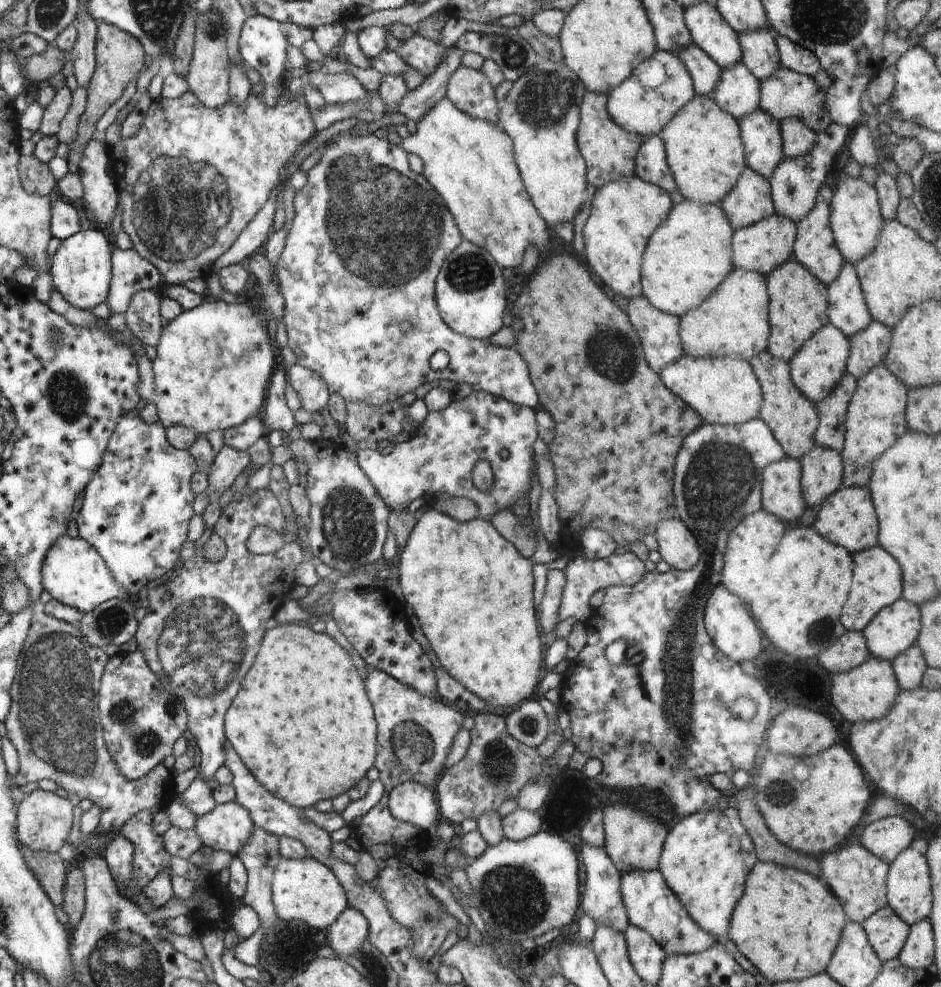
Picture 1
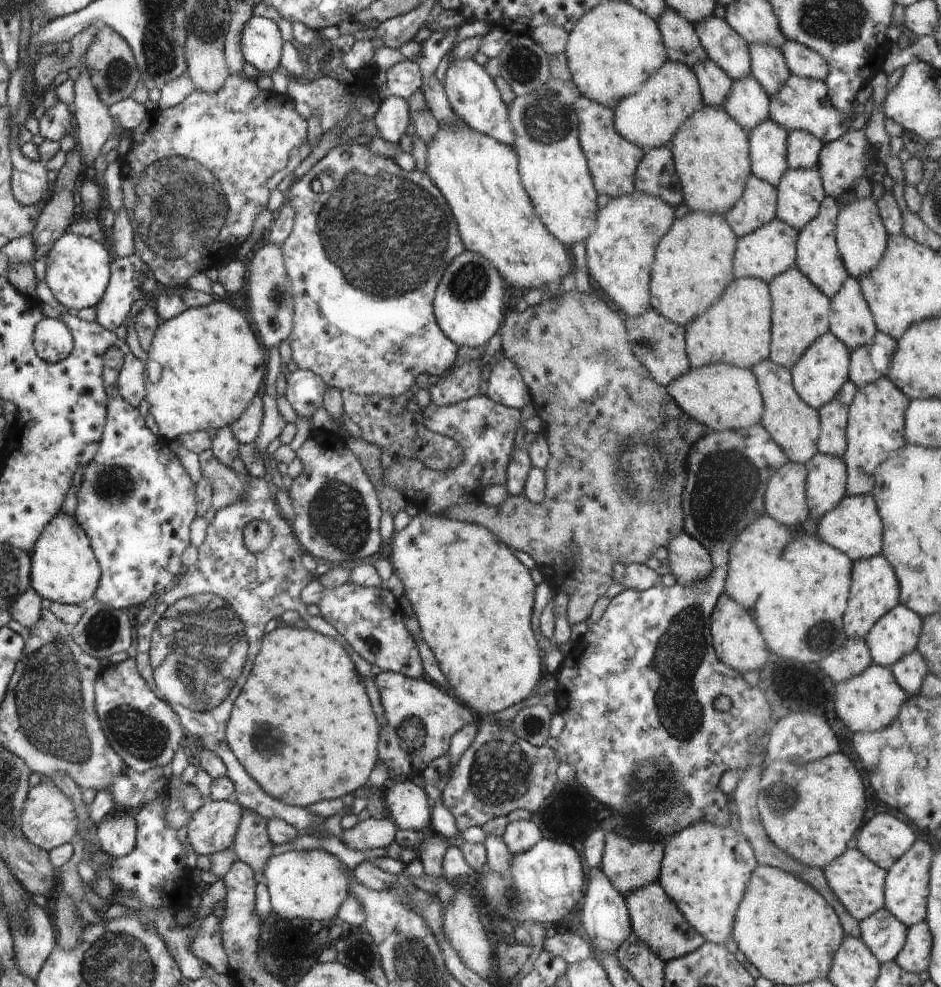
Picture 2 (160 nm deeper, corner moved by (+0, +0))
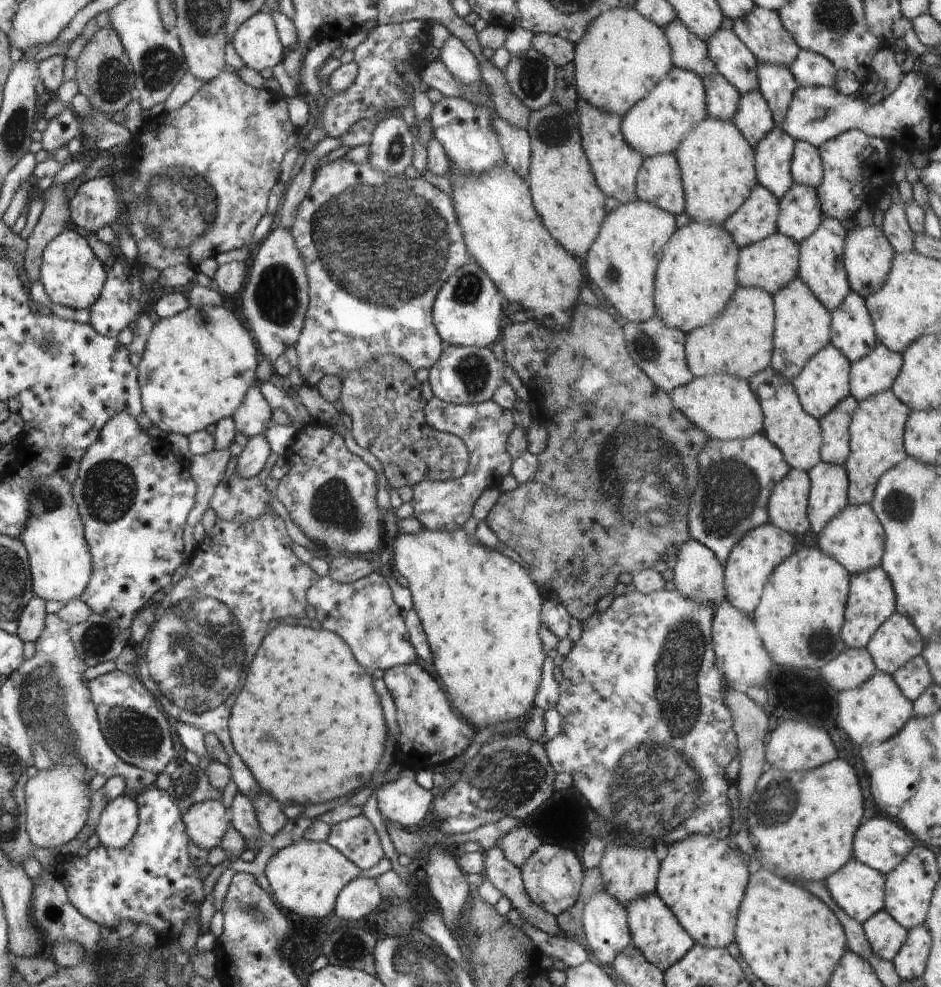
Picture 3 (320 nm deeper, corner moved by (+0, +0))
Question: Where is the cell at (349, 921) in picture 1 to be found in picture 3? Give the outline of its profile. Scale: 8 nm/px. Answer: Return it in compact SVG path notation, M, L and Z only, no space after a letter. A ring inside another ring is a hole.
M362 875L344 886L335 902L334 914L349 924L375 912L382 904L383 892L375 877Z

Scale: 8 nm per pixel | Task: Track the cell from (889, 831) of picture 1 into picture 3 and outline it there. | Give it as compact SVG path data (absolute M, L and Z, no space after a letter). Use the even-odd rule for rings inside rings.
M874 816L858 827L853 842L853 856L886 876L904 860L902 855L892 851L890 844L895 838L903 838L909 848L914 847L905 828L900 828L888 818Z

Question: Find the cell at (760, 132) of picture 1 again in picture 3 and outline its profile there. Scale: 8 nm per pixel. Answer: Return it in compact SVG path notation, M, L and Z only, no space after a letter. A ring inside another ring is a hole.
M775 126L754 148L757 184L767 188L778 200L794 184L791 175L794 147L795 140Z

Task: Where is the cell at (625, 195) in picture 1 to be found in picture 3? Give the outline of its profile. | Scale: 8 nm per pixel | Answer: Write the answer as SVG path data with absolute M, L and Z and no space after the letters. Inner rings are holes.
M638 198L621 204L606 215L598 236L589 248L584 263L590 280L628 323L641 323L656 316L655 274L663 249L676 229L673 214Z

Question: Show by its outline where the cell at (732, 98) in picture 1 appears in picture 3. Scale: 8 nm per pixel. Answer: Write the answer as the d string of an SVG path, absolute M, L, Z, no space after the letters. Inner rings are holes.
M759 89L740 96L738 110L732 122L754 150L755 146L776 124L773 121L770 107Z

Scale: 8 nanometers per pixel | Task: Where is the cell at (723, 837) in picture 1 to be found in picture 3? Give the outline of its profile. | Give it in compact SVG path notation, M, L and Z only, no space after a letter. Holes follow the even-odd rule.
M690 835L689 837L684 838L678 842L675 842L672 846L668 847L668 854L659 864L659 873L657 878L657 885L655 892L658 893L658 896L664 901L664 904L667 904L667 907L674 913L676 920L680 923L680 926L684 927L684 930L693 938L695 944L702 945L703 947L714 948L726 948L730 943L734 942L735 938L735 924L737 921L737 914L744 898L744 893L750 880L750 874L748 872L748 864L739 855L738 851L733 850L726 839L719 839L715 836L708 835Z

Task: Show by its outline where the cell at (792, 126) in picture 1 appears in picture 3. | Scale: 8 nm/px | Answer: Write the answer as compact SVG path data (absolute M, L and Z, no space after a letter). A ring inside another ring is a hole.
M795 140L791 175L794 184L808 185L815 189L821 185L823 166L819 150L815 146L806 141Z

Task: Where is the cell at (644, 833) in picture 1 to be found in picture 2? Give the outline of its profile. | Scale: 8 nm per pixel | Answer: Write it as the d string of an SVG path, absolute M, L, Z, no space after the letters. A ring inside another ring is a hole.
M610 832L610 834L606 834L600 868L612 881L616 890L619 890L623 896L626 896L632 891L658 882L663 859L663 847L664 845L656 843L632 842L632 840L626 840L624 836L616 836L616 834Z

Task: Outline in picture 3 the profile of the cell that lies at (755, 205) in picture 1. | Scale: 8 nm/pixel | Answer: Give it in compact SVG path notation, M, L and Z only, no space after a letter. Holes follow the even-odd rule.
M757 184L744 204L722 225L741 249L776 233L778 215L779 200Z

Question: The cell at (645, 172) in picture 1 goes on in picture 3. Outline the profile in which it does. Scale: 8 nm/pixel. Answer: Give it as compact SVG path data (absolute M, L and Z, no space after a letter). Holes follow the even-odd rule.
M675 153L643 159L635 186L638 198L674 216L685 212L685 192Z

